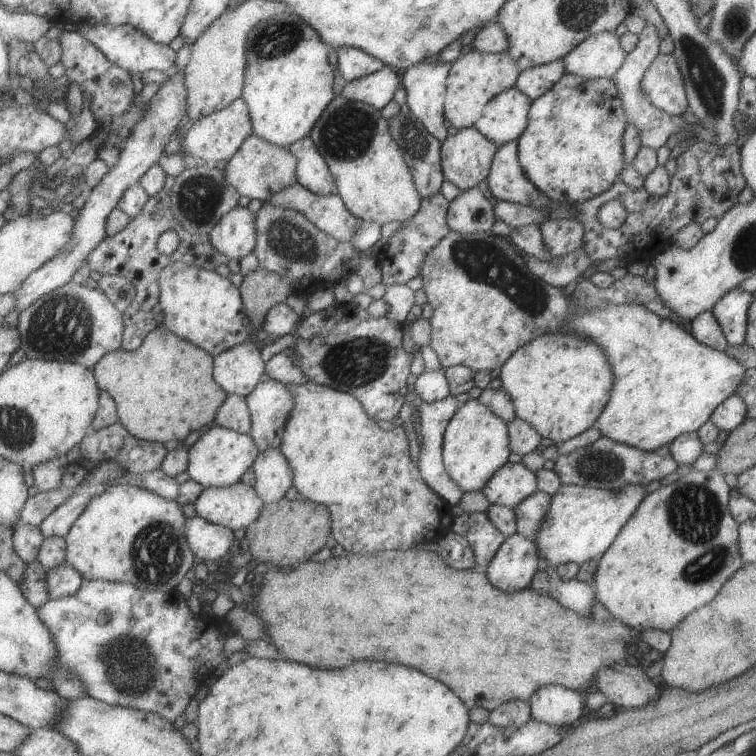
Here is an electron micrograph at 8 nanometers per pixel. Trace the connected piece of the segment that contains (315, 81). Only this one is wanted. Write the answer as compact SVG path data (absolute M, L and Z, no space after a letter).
M291 10L259 22L248 36L247 76L243 99L248 103L254 135L272 144L291 147L313 131L333 102L335 69L329 62L330 48L317 30Z

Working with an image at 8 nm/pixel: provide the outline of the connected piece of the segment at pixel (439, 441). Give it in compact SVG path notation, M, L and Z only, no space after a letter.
M450 395L448 398L437 402L423 401L419 407L422 445L419 449L417 466L419 472L421 472L421 476L423 476L423 480L452 506L460 505L464 492L455 484L453 478L449 476L449 472L447 472L447 468L444 464L443 454L446 431L453 420L453 416L455 416L458 411L459 404L457 404L455 395Z

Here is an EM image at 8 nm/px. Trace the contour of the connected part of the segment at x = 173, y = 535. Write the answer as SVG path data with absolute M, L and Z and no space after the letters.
M115 485L89 500L87 508L67 534L68 564L77 568L87 581L101 579L130 583L145 591L173 591L199 561L189 546L187 522L183 506L176 500L169 500L137 486Z

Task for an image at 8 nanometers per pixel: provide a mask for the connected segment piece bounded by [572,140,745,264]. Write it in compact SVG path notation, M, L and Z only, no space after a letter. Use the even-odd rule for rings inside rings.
M695 140L682 154L679 154L678 158L675 158L677 169L669 180L670 186L665 196L651 196L651 194L647 194L647 190L643 186L633 190L624 183L616 182L611 184L605 192L601 192L594 198L581 203L573 203L573 210L577 212L576 220L583 228L582 244L585 254L593 260L593 263L610 258L623 258L627 264L634 261L645 261L648 264L653 261L661 250L670 247L671 236L688 224L687 220L683 220L683 218L687 218L687 212L691 216L690 222L697 222L699 225L709 216L719 219L721 214L725 214L725 210L729 210L729 208L733 208L735 204L738 204L737 195L745 186L745 180L740 168L740 148L737 148L737 144L738 142L731 142L729 146L721 146L719 148L715 144ZM611 200L619 200L623 204L625 212L627 212L625 222L619 228L605 228L597 220L599 206L603 206L605 202L611 202Z

